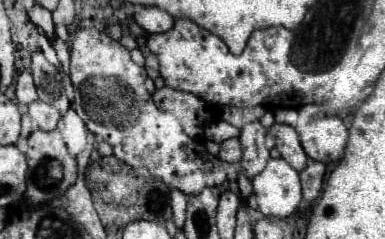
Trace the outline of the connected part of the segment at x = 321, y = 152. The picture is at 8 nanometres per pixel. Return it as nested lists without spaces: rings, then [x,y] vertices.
[[[318,116],[302,128],[300,142],[308,158],[320,160],[324,164],[336,162],[346,148],[348,128],[338,116]]]

